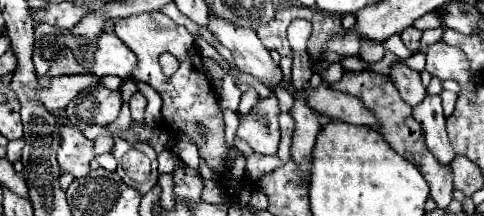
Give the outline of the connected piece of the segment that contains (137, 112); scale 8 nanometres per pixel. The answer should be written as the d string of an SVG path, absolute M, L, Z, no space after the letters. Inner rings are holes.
M136 92L132 98L130 98L130 110L132 110L132 118L134 122L142 122L144 118L144 110L146 110L146 96L142 92Z

